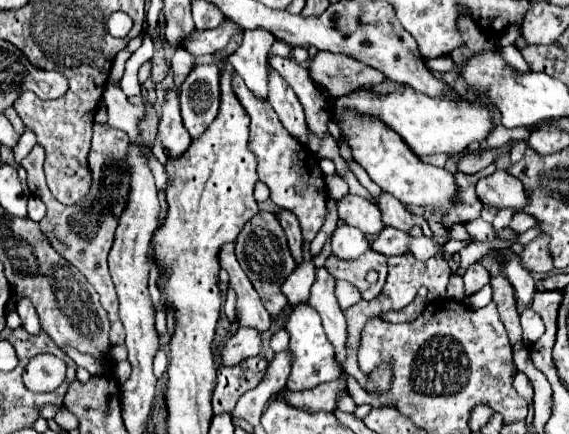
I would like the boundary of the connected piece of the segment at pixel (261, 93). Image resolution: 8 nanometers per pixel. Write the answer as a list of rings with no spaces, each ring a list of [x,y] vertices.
[[[247,30],[243,34],[243,44],[227,58],[257,100],[269,100],[265,60],[273,42],[275,38],[267,30]]]

